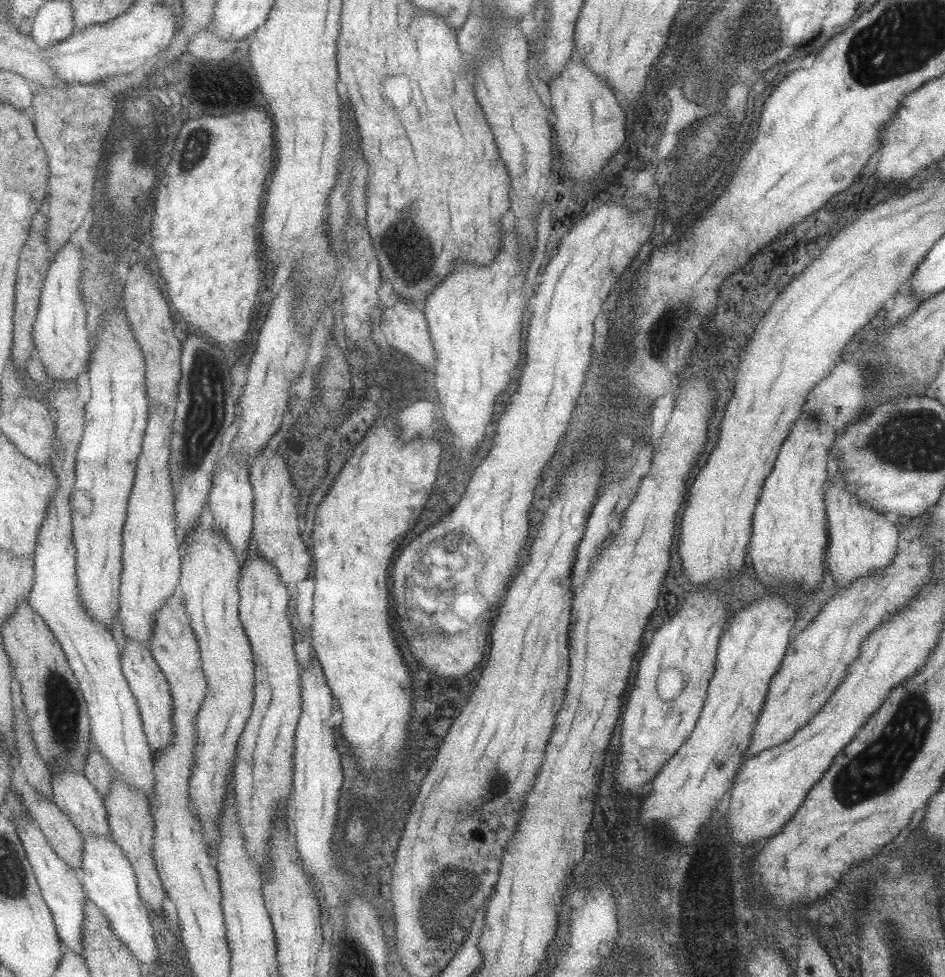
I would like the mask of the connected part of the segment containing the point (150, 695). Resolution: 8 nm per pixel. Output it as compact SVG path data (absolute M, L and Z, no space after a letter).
M127 636L125 640L126 644L122 652L123 671L137 697L149 744L155 752L162 751L172 743L173 738L173 714L175 713L171 683L157 660L153 659L152 651L147 650L147 645L137 639L129 639Z

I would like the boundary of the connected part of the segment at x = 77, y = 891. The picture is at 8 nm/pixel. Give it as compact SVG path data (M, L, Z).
M27 817L21 822L15 823L42 888L42 893L52 910L61 941L65 946L83 957L83 929L88 896L82 883L81 874L57 854L57 851L45 836L44 830L41 830L40 824L33 817Z

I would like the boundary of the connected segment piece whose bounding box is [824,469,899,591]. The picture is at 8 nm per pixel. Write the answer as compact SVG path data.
M839 469L834 473L833 479L825 484L824 501L828 526L826 563L830 578L840 591L858 578L883 570L891 564L898 550L899 538L893 518L875 512L864 502L859 502L854 494L842 488Z

